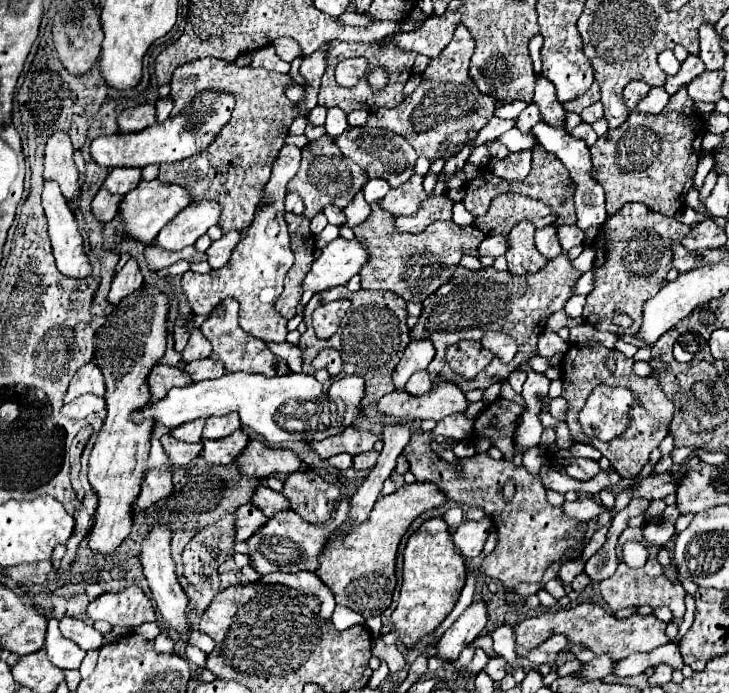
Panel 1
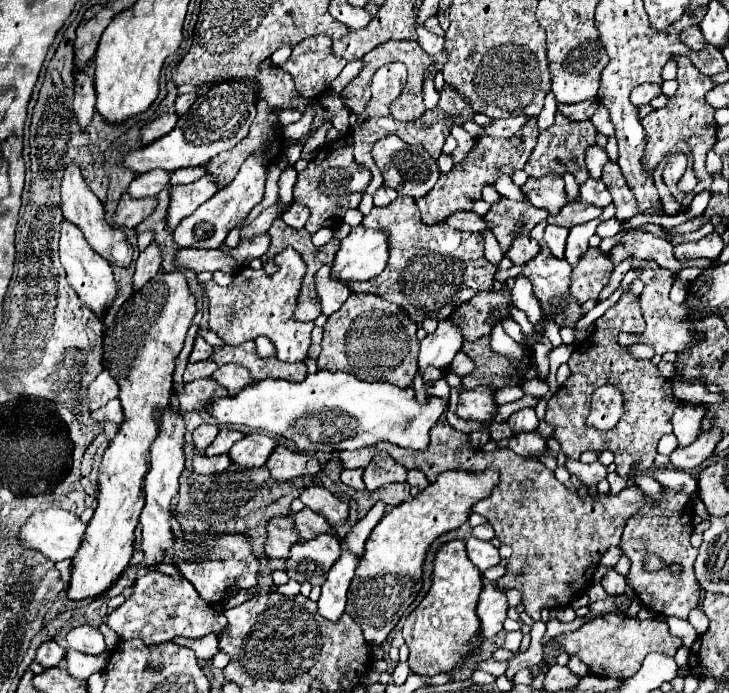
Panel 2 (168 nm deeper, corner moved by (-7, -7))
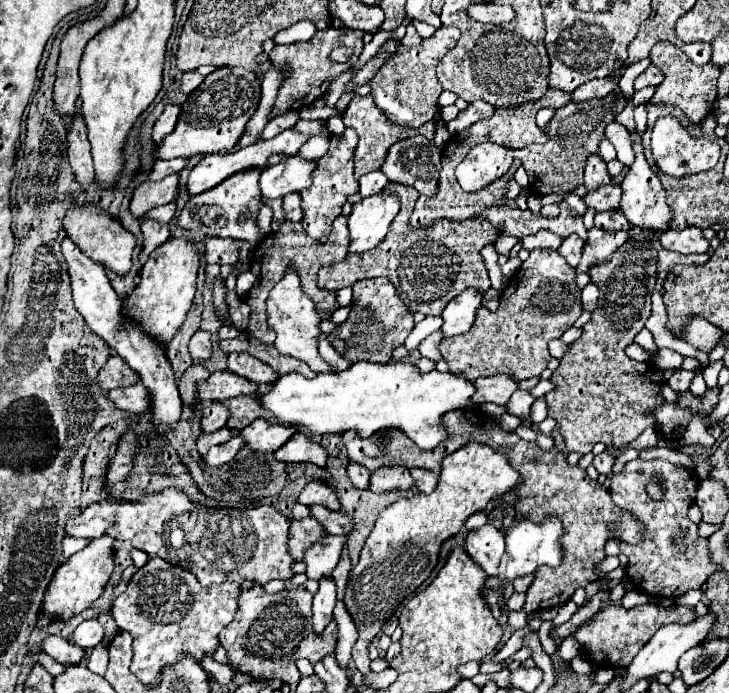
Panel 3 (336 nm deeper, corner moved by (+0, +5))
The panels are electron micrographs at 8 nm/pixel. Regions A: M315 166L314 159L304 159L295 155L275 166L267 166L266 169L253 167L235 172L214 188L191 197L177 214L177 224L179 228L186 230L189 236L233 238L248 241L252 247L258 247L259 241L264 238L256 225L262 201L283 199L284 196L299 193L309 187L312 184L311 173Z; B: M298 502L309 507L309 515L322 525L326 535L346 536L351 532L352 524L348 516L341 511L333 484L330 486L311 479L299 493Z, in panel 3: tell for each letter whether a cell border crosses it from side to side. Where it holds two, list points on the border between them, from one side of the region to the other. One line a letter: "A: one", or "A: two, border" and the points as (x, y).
A: two, border (262, 169), (258, 180), (259, 197), (262, 200)
B: two, border (308, 506), (310, 504), (319, 504), (332, 510), (340, 509)

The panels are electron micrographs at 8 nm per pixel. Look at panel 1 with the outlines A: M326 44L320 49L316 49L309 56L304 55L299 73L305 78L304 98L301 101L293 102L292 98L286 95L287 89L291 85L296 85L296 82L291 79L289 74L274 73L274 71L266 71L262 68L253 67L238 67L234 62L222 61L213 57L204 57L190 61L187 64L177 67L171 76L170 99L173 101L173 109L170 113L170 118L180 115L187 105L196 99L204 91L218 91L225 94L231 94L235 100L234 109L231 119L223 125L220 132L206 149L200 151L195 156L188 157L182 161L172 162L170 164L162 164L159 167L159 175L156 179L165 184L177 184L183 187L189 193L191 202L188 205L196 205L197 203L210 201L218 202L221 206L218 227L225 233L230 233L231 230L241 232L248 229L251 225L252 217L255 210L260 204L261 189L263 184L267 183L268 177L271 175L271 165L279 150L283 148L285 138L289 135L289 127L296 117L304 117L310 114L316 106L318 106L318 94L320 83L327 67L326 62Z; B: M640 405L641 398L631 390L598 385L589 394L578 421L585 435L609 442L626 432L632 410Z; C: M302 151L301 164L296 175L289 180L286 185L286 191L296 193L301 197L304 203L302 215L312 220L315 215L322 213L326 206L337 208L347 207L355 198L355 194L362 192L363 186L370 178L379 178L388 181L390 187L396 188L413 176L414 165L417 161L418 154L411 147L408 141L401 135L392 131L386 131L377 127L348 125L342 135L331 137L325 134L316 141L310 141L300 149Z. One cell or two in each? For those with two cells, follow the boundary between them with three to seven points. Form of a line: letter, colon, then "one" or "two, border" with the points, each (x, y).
A: one
B: one
C: two, border (334, 137), (332, 140), (338, 149), (350, 158), (369, 178)

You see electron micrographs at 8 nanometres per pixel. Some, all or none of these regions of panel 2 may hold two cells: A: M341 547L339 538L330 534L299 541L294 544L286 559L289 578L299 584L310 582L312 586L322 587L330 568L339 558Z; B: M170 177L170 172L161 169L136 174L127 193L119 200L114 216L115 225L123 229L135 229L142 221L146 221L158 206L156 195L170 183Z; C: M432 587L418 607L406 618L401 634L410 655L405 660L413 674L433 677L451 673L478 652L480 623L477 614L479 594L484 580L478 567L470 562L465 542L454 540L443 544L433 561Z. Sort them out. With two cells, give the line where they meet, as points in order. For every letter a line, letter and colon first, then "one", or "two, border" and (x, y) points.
A: one
B: two, border (126, 193), (136, 198), (151, 195), (155, 197)
C: one

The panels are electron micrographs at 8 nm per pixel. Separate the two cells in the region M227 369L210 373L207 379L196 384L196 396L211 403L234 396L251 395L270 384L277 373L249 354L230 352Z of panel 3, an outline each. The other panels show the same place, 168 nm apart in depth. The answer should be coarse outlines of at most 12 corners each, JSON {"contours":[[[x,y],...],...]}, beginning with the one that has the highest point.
{"contours":[[[230,352],[227,369],[266,387],[277,373],[249,354]],[[229,369],[196,384],[196,396],[211,403],[251,395],[261,386]]]}

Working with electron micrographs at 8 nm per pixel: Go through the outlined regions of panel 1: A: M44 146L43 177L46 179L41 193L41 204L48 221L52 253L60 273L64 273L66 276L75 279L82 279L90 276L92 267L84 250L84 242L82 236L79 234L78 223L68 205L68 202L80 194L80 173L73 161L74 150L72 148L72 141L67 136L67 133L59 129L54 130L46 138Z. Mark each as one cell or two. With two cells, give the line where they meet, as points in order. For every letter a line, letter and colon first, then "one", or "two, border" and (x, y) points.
A: two, border (45, 179), (52, 179), (68, 201)

